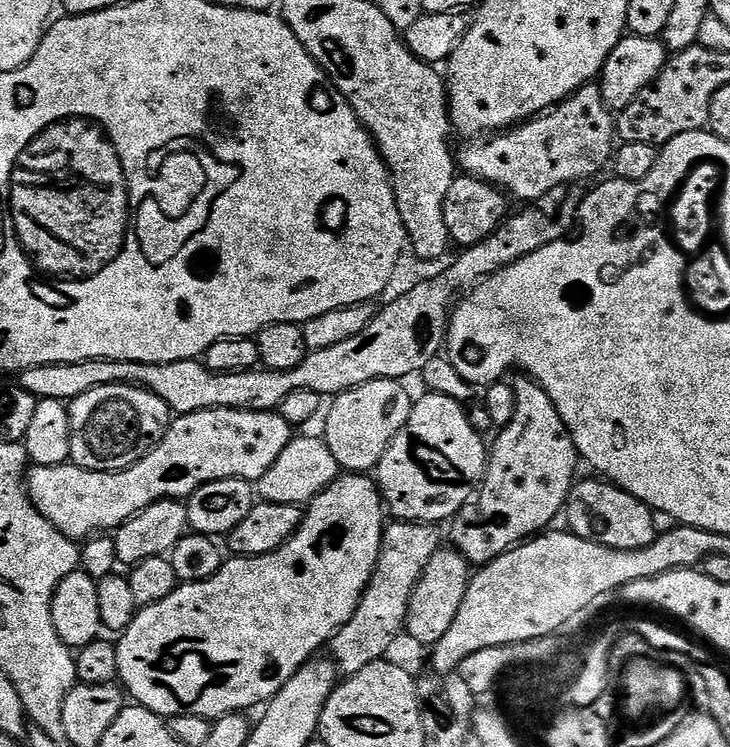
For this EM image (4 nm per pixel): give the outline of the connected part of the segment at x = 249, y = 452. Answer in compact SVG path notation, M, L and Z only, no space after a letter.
M205 408L202 412L189 412L175 417L168 425L168 432L151 452L137 464L123 472L91 472L71 462L58 466L29 467L26 487L33 506L46 517L66 538L77 542L87 541L97 534L108 534L143 512L159 500L178 500L198 491L203 484L215 480L246 480L259 482L262 474L274 466L278 454L294 439L293 425L286 423L279 411L245 412L242 408Z

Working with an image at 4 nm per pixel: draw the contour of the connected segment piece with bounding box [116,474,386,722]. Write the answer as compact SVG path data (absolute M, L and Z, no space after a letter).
M341 474L336 477L333 484L323 488L313 500L308 501L303 509L300 525L296 527L296 533L275 552L267 552L261 556L232 556L225 559L218 574L193 584L181 583L174 590L174 594L170 594L170 598L162 598L162 602L143 605L137 611L134 622L130 622L126 631L119 633L116 644L116 653L118 654L116 671L123 691L131 699L133 696L136 699L133 701L139 707L149 708L155 716L161 718L197 716L215 722L222 716L247 713L249 711L247 708L252 708L255 704L267 705L268 701L276 697L278 690L282 690L282 686L286 686L286 682L290 682L290 678L294 678L298 669L308 660L313 659L319 653L316 651L323 644L325 647L340 628L346 626L346 622L350 622L350 618L354 618L360 605L360 599L364 596L364 590L374 574L376 563L380 557L380 543L386 527L384 516L386 517L384 498L371 475Z

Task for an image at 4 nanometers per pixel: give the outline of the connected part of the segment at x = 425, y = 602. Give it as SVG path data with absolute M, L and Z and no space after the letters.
M444 546L436 551L434 557L430 558L430 562L426 564L422 578L419 579L411 596L405 624L405 631L409 636L426 648L437 644L454 622L471 577L471 567L457 549Z

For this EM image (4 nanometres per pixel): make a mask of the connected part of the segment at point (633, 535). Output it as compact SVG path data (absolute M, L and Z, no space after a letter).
M580 478L572 485L572 493L568 495L566 505L567 531L578 538L586 538L586 542L627 552L642 550L656 541L658 533L652 517L653 509L610 480L592 479L596 480Z

